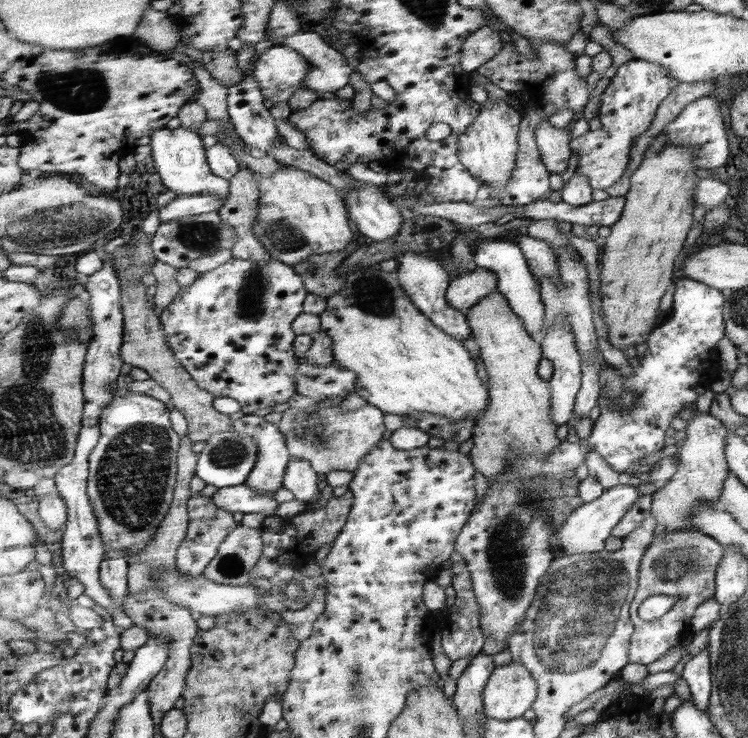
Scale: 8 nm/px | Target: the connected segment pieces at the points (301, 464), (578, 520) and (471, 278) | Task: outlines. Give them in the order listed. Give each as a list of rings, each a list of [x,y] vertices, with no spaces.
[[[290,457],[282,477],[282,486],[293,492],[296,500],[308,504],[320,492],[316,486],[318,481],[318,473],[306,459]]]
[[[622,480],[619,485],[606,489],[596,500],[589,503],[582,503],[577,510],[565,520],[561,530],[557,532],[557,552],[554,556],[561,557],[580,553],[593,553],[604,550],[606,538],[612,534],[613,528],[621,522],[627,511],[637,504],[641,494],[636,487],[628,485]]]
[[[476,267],[452,277],[445,297],[454,308],[466,313],[497,288],[495,272]]]

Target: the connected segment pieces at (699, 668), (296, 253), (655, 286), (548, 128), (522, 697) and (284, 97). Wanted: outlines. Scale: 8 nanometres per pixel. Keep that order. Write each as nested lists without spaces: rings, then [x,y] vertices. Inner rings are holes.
[[[708,645],[704,648],[704,652],[696,654],[686,662],[681,677],[688,683],[696,708],[710,714],[708,713],[708,704],[710,704],[709,698],[711,697],[712,673]]]
[[[280,167],[274,175],[262,178],[258,176],[254,180],[259,182],[259,216],[252,225],[252,232],[256,234],[258,240],[262,241],[266,251],[270,253],[271,261],[280,261],[292,267],[298,273],[299,262],[308,260],[316,254],[333,254],[333,252],[345,252],[356,236],[356,231],[350,221],[347,204],[341,192],[334,188],[334,185],[310,175],[308,172],[293,167]]]
[[[660,132],[654,142],[648,146],[644,160],[638,170],[630,176],[629,190],[625,198],[625,208],[612,233],[606,238],[602,252],[602,271],[600,287],[600,306],[608,327],[609,341],[612,346],[622,350],[624,346],[644,344],[656,330],[656,314],[660,306],[660,298],[672,284],[672,266],[676,256],[680,254],[686,234],[692,226],[692,210],[694,210],[693,192],[696,186],[696,172],[692,160],[692,147],[674,146],[666,140],[666,134]]]
[[[544,120],[536,128],[536,149],[541,152],[541,160],[551,174],[562,175],[568,168],[572,156],[569,146],[570,128],[555,128],[549,120]]]
[[[512,661],[498,665],[483,690],[484,714],[502,721],[522,718],[533,707],[538,688],[537,680],[523,664]]]
[[[273,44],[268,51],[260,54],[254,68],[252,75],[257,78],[265,100],[272,101],[274,105],[288,101],[296,91],[304,89],[306,78],[311,72],[311,64],[302,53],[278,44]]]

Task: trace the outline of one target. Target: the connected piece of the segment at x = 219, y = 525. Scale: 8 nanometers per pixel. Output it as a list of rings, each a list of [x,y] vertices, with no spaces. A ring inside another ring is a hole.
[[[200,493],[193,494],[188,502],[189,507],[189,528],[188,534],[181,542],[181,546],[177,550],[176,567],[182,574],[196,578],[202,576],[206,568],[212,562],[213,558],[218,554],[220,546],[225,539],[238,526],[234,516],[216,504],[211,497],[202,496]]]

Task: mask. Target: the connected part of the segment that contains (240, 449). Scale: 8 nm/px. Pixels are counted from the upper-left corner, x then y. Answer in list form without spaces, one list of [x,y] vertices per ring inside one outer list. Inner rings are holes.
[[[233,429],[226,432],[217,432],[210,436],[204,449],[198,453],[196,474],[206,482],[219,488],[233,487],[248,480],[257,460],[257,444],[245,432],[236,432]]]

